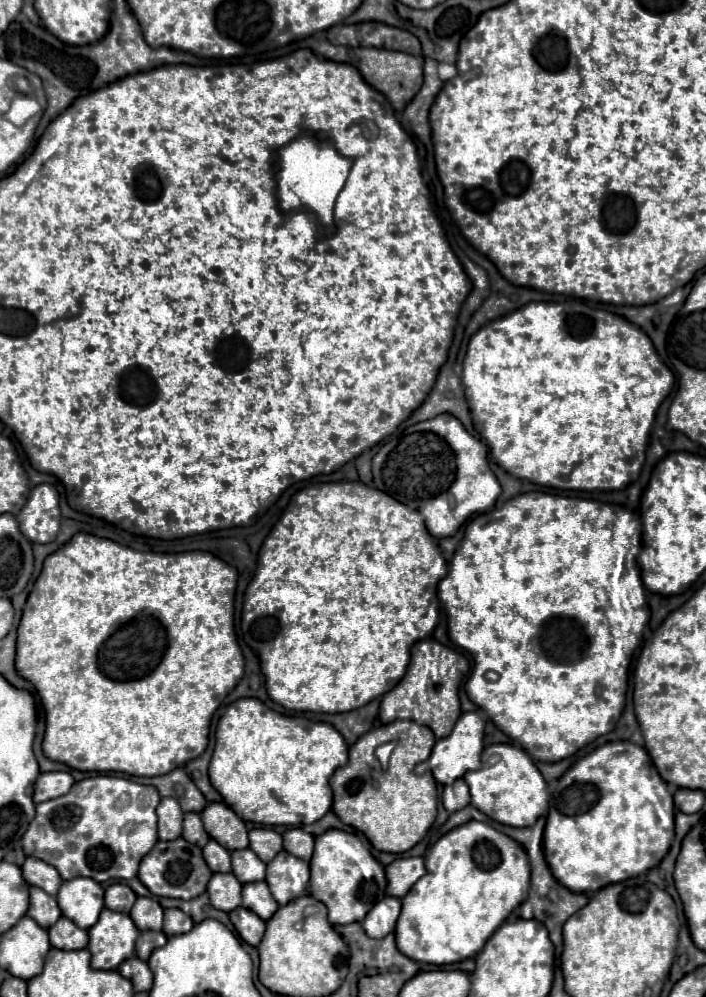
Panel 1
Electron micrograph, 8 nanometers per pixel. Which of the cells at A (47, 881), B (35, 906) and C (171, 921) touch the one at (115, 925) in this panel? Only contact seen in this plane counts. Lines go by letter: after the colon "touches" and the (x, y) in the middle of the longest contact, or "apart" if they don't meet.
A: apart
B: apart
C: apart

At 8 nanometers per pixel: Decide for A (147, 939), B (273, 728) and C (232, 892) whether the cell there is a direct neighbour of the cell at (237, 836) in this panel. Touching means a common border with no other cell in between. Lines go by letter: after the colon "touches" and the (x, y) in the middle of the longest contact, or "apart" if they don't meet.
A: apart
B: touches (234, 811)
C: apart

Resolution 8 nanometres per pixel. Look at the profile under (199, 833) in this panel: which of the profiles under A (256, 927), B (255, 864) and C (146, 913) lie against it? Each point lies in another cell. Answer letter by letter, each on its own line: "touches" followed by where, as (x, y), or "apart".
A: apart
B: apart
C: apart

